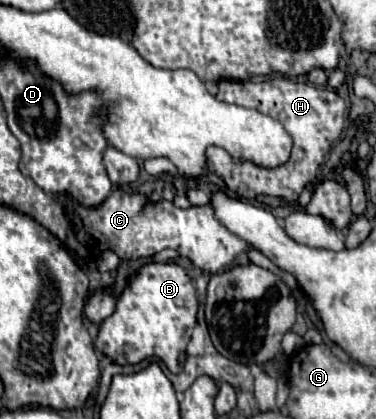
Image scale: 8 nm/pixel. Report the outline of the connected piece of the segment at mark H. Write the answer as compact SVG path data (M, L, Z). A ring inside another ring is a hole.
M275 78L275 80L269 80L269 82L249 82L249 80L245 80L245 82L233 82L233 80L221 80L219 82L217 98L225 100L229 104L239 104L239 106L245 106L245 108L255 108L255 110L259 110L259 112L263 112L263 114L279 120L285 126L285 130L293 136L293 152L291 152L289 162L285 162L283 166L273 168L273 170L259 168L259 166L255 166L251 162L235 160L235 158L231 158L221 148L207 148L209 170L215 172L217 176L221 176L225 180L227 188L233 190L241 200L255 198L257 194L267 194L267 196L279 196L279 198L283 198L287 202L295 202L297 196L301 194L301 190L309 182L315 182L319 166L325 160L325 154L331 150L333 140L337 140L341 136L341 130L343 130L343 124L345 124L345 102L339 98L339 94L335 90L317 88L313 84L295 84L295 82L287 80L287 78Z

